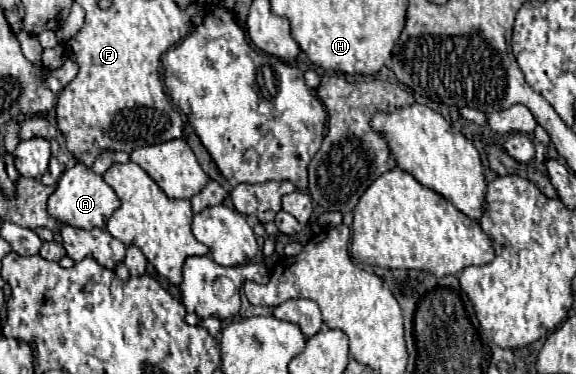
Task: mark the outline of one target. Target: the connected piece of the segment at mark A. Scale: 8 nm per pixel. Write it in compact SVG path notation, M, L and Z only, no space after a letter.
M77 163L75 167L67 169L61 179L57 181L57 187L53 195L49 197L49 213L65 225L79 227L79 229L93 229L93 227L105 227L113 211L119 207L119 197L117 193L103 181L101 175L93 173L91 167Z

